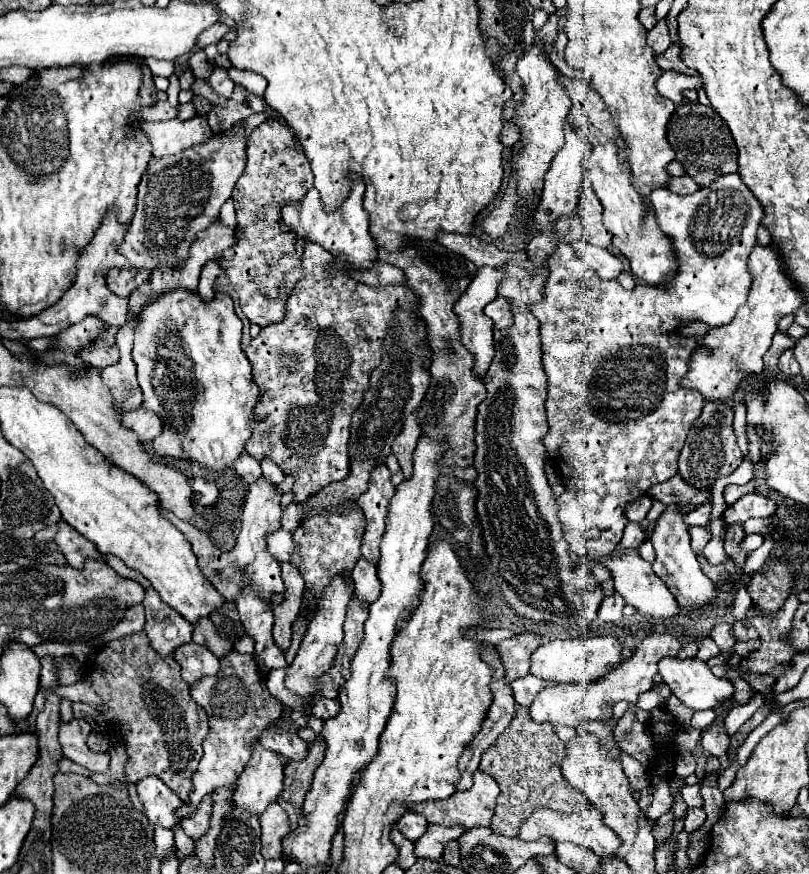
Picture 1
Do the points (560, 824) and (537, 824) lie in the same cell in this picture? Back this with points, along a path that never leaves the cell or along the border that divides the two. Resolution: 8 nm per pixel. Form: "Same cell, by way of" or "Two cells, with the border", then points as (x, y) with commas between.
Same cell, by way of (548, 823)

